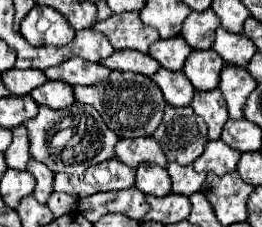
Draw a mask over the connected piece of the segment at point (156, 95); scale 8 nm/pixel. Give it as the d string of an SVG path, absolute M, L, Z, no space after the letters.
M110 72L106 82L94 84L94 86L74 86L74 96L82 104L94 106L104 122L114 130L120 138L140 138L140 136L152 136L152 132L158 128L164 116L166 100L162 98L162 90L142 74L136 72Z

